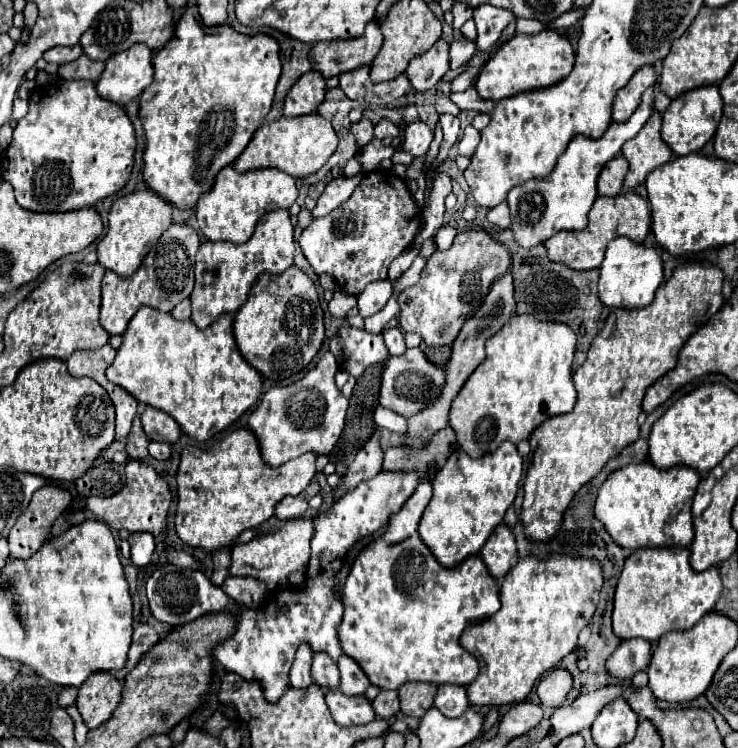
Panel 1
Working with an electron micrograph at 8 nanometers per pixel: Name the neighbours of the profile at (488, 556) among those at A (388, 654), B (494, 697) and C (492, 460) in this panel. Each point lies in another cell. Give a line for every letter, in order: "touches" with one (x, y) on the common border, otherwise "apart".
A: touches (487, 568)
B: touches (509, 569)
C: touches (488, 537)

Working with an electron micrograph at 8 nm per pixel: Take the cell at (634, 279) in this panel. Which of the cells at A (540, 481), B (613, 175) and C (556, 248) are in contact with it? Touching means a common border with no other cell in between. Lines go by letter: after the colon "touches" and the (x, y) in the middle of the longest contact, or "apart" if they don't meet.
A: touches (640, 307)
B: apart
C: touches (614, 239)

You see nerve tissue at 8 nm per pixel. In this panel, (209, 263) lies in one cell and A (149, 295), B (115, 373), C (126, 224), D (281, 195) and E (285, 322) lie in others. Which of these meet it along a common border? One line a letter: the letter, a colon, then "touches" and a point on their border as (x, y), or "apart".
A: touches (194, 270)
B: touches (211, 323)
C: apart
D: touches (252, 232)
E: touches (255, 281)

